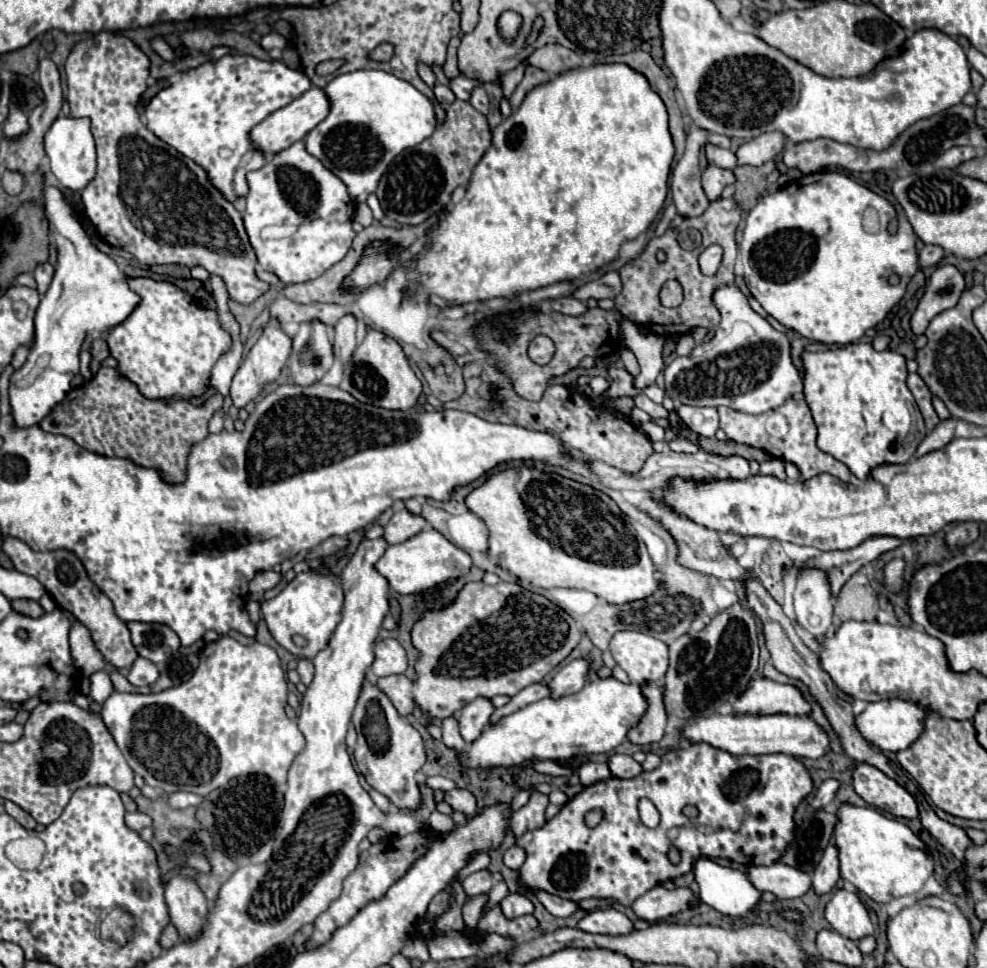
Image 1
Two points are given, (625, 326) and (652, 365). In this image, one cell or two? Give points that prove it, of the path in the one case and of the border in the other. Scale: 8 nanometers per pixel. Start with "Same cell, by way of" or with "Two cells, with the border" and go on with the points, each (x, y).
Same cell, by way of (641, 345)

